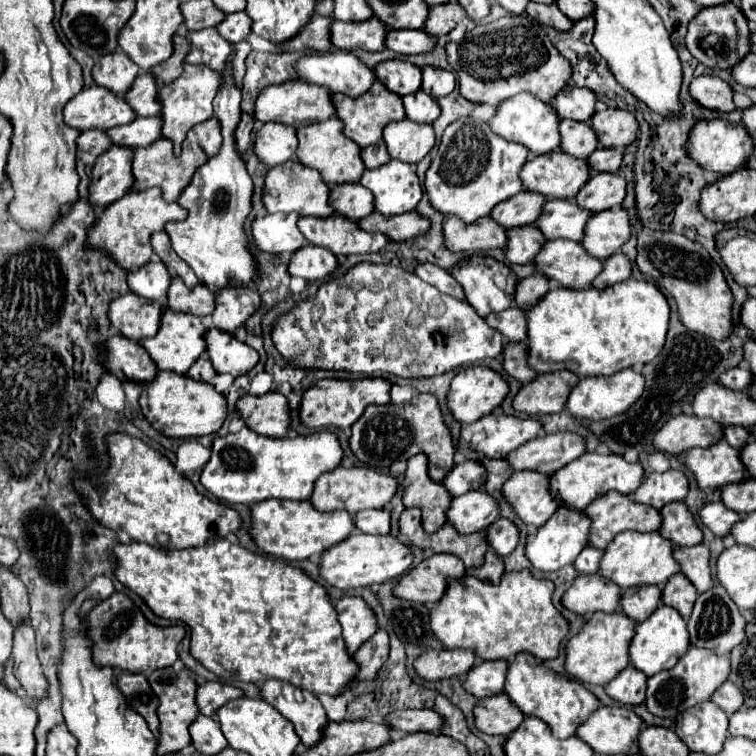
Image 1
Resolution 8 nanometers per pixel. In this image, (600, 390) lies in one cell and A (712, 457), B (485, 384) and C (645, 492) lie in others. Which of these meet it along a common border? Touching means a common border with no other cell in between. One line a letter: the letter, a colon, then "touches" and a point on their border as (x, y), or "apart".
A: apart
B: apart
C: apart

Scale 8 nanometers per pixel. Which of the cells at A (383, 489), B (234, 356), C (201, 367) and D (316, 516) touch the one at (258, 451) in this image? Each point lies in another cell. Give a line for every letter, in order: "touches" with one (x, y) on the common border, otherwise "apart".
A: touches (318, 479)
B: apart
C: apart
D: touches (281, 498)

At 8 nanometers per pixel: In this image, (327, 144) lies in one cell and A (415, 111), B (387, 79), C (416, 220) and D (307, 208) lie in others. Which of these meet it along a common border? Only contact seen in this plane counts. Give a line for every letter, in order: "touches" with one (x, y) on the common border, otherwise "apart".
A: apart
B: apart
C: apart
D: touches (315, 169)

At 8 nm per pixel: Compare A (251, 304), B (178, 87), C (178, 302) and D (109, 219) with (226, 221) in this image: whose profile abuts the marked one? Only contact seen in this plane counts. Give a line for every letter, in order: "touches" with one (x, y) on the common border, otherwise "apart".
A: touches (235, 287)
B: touches (216, 94)
C: touches (207, 287)
D: touches (180, 219)

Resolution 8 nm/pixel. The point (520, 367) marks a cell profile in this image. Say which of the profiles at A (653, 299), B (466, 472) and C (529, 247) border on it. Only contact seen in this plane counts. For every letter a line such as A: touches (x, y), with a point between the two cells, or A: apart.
A: touches (528, 360)
B: apart
C: apart

